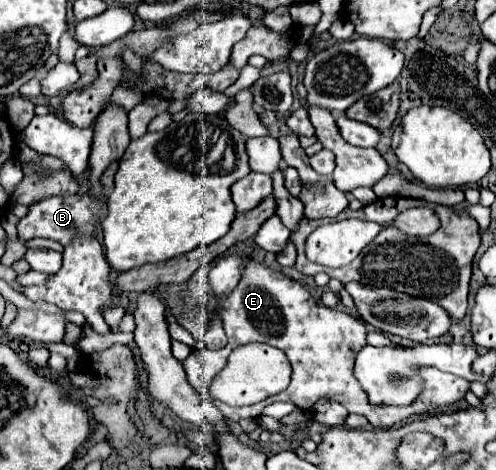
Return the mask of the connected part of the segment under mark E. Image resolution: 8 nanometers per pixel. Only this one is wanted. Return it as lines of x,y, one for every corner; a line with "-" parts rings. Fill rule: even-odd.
258,261
246,267
246,275
242,275
240,283
226,297
226,303
220,307
220,319
228,337
228,345
220,351
200,349
196,357
188,357
186,361
182,361
182,365
186,371
188,383
198,391
198,395
202,395
202,399
210,401
214,407
218,407
224,419
230,419
230,421
256,419
262,415
262,409
272,401
290,401
304,411
312,411
316,401
334,399
342,403
348,409
348,413
364,415
374,429
390,429
414,415
426,415
434,409
444,409
452,403
458,403
470,391
470,381
458,375
444,373
436,367
418,367
416,373
422,379
422,391
410,405
400,405
400,407
372,405
368,401
366,391
360,387
358,379
354,377
354,359
358,351
366,345
366,333
368,333
366,325
356,317
352,317
350,313
318,305
318,301
310,295
310,291
304,289
298,281
288,279
280,271
274,271
-
250,341
264,341
268,345
282,349
288,355
294,369
292,383
282,393
270,399
264,399
250,407
232,409
210,397
210,383
214,375
226,365
230,347
238,347
-
216,359
218,359
218,367
216,367

